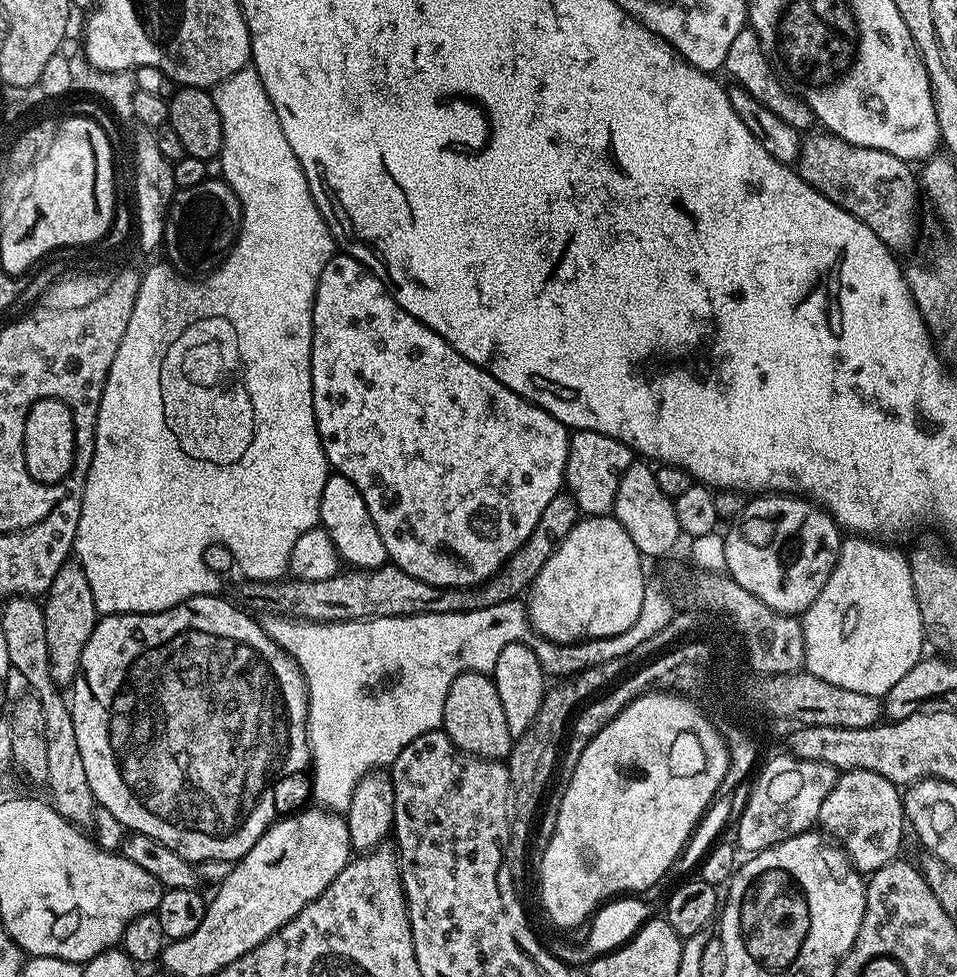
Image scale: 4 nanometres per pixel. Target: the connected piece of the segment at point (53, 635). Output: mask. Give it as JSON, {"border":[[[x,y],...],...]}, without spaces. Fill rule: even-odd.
{"border":[[[69,558],[64,561],[47,590],[42,607],[52,679],[56,685],[62,686],[76,679],[76,674],[80,670],[82,650],[98,619],[98,613],[94,606],[94,594],[90,594],[90,582],[86,582],[84,568],[78,559]]]}

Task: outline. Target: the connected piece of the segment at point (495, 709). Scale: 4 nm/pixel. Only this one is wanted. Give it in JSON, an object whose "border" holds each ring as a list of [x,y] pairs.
{"border":[[[461,672],[446,694],[444,707],[443,732],[448,735],[453,747],[463,755],[478,760],[504,762],[512,751],[514,739],[507,729],[506,714],[496,693],[495,682],[491,675],[483,672]]]}

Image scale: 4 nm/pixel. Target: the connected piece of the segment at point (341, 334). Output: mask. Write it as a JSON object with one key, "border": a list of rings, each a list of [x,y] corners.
{"border":[[[340,254],[333,255],[332,259],[326,262],[326,266],[318,278],[316,297],[313,298],[312,405],[314,406],[316,429],[320,435],[322,450],[326,454],[329,465],[339,475],[349,479],[360,492],[360,496],[365,502],[366,510],[370,514],[370,518],[373,519],[373,526],[376,528],[377,534],[380,535],[387,559],[391,563],[398,565],[406,574],[410,574],[427,584],[442,586],[443,588],[471,588],[477,584],[483,584],[486,577],[490,576],[502,562],[500,539],[503,538],[504,532],[510,531],[512,524],[516,524],[517,530],[520,531],[519,535],[521,537],[528,536],[530,530],[534,530],[534,526],[538,524],[538,518],[542,516],[542,510],[546,510],[546,506],[550,506],[550,502],[555,496],[561,495],[565,458],[568,456],[569,429],[565,428],[562,422],[555,420],[546,410],[542,410],[538,405],[532,404],[528,400],[523,400],[521,396],[514,394],[514,390],[510,390],[502,382],[495,380],[485,368],[471,364],[465,356],[458,354],[452,349],[437,332],[430,330],[430,326],[418,322],[418,318],[414,318],[406,310],[402,310],[402,306],[398,306],[398,302],[394,302],[394,298],[388,293],[388,288],[384,282],[378,279],[366,265],[347,254],[341,254],[341,256]]]}

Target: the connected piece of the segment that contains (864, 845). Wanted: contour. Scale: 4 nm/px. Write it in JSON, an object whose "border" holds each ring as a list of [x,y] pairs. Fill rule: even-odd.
{"border":[[[870,770],[840,772],[834,790],[822,802],[819,827],[824,827],[834,839],[840,840],[848,860],[863,874],[876,872],[901,855],[900,843],[906,832],[906,817],[902,792],[891,780]]]}

